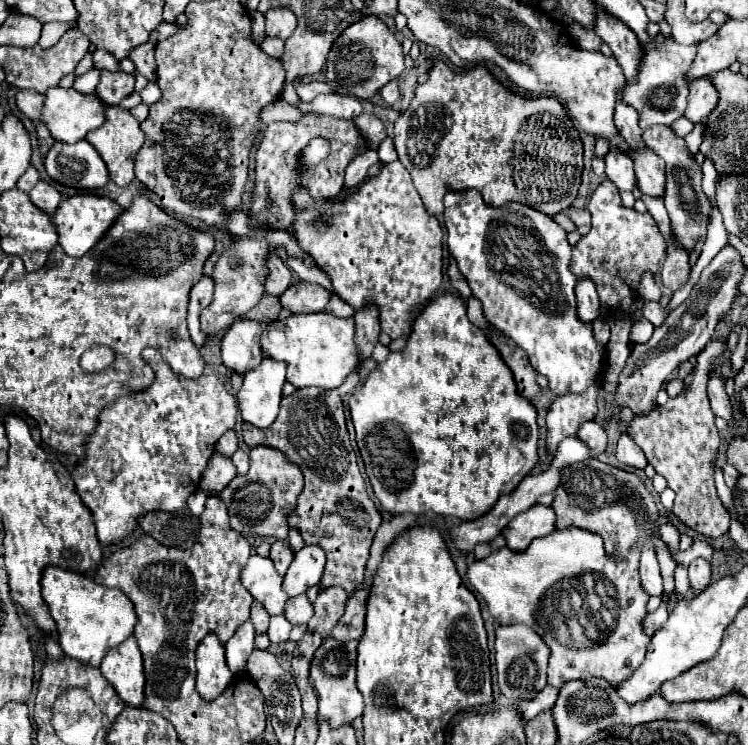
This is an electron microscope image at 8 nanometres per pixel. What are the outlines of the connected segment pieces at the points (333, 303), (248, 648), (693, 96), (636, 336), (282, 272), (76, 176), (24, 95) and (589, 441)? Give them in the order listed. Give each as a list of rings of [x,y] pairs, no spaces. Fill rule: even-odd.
[[[337,295],[331,297],[331,301],[327,305],[327,311],[333,313],[335,317],[353,317],[353,313],[355,313],[355,309],[351,305],[347,305],[343,299],[339,299]]]
[[[247,621],[227,641],[225,659],[227,659],[227,667],[231,669],[233,675],[241,675],[247,671],[247,659],[253,651],[253,639],[255,639],[255,631],[251,629],[251,621]]]
[[[705,77],[695,79],[689,85],[685,117],[691,123],[699,123],[703,117],[707,117],[707,113],[711,113],[711,109],[715,109],[715,101],[717,101],[717,93],[715,89],[711,89],[711,81]]]
[[[641,317],[641,319],[637,319],[637,321],[633,323],[633,327],[631,327],[629,343],[633,343],[633,345],[647,343],[647,341],[651,339],[651,335],[653,335],[653,325],[651,325],[645,317]]]
[[[271,255],[267,259],[267,265],[271,273],[265,281],[265,293],[279,297],[291,285],[291,271],[283,265],[283,261],[277,255]]]
[[[85,139],[73,145],[53,143],[45,155],[43,167],[53,181],[73,189],[95,191],[109,181],[109,171],[103,159]]]
[[[21,89],[15,95],[15,105],[19,111],[23,111],[29,119],[39,121],[39,109],[43,109],[43,95],[31,91],[31,89]]]
[[[585,421],[577,433],[577,437],[589,447],[591,457],[597,457],[599,453],[603,453],[607,449],[607,435],[605,429],[595,423],[595,421]]]

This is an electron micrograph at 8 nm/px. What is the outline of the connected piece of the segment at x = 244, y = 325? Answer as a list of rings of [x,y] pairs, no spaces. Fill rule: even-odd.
[[[249,319],[235,321],[223,341],[221,341],[221,359],[223,365],[231,371],[243,375],[249,369],[255,369],[263,355],[259,353],[259,333],[263,331],[263,325]]]

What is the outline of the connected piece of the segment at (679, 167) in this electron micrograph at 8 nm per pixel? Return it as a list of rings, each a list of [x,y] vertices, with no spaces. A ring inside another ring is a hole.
[[[655,125],[651,129],[647,129],[643,133],[643,141],[645,145],[659,155],[661,159],[665,159],[667,163],[667,187],[665,187],[665,209],[669,213],[671,219],[671,229],[677,237],[677,241],[683,245],[683,249],[695,249],[695,241],[697,237],[707,233],[707,221],[709,221],[709,199],[705,197],[703,189],[701,189],[701,169],[695,163],[695,159],[691,157],[691,153],[685,149],[685,141],[679,139],[671,127],[665,125]]]

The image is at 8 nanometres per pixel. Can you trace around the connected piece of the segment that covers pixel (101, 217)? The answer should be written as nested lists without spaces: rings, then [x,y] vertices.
[[[73,195],[69,199],[63,199],[59,203],[59,209],[51,215],[51,221],[57,229],[59,235],[59,245],[69,257],[83,257],[103,235],[105,231],[113,225],[113,221],[123,213],[123,209],[107,199],[107,197],[97,197],[97,195]]]

